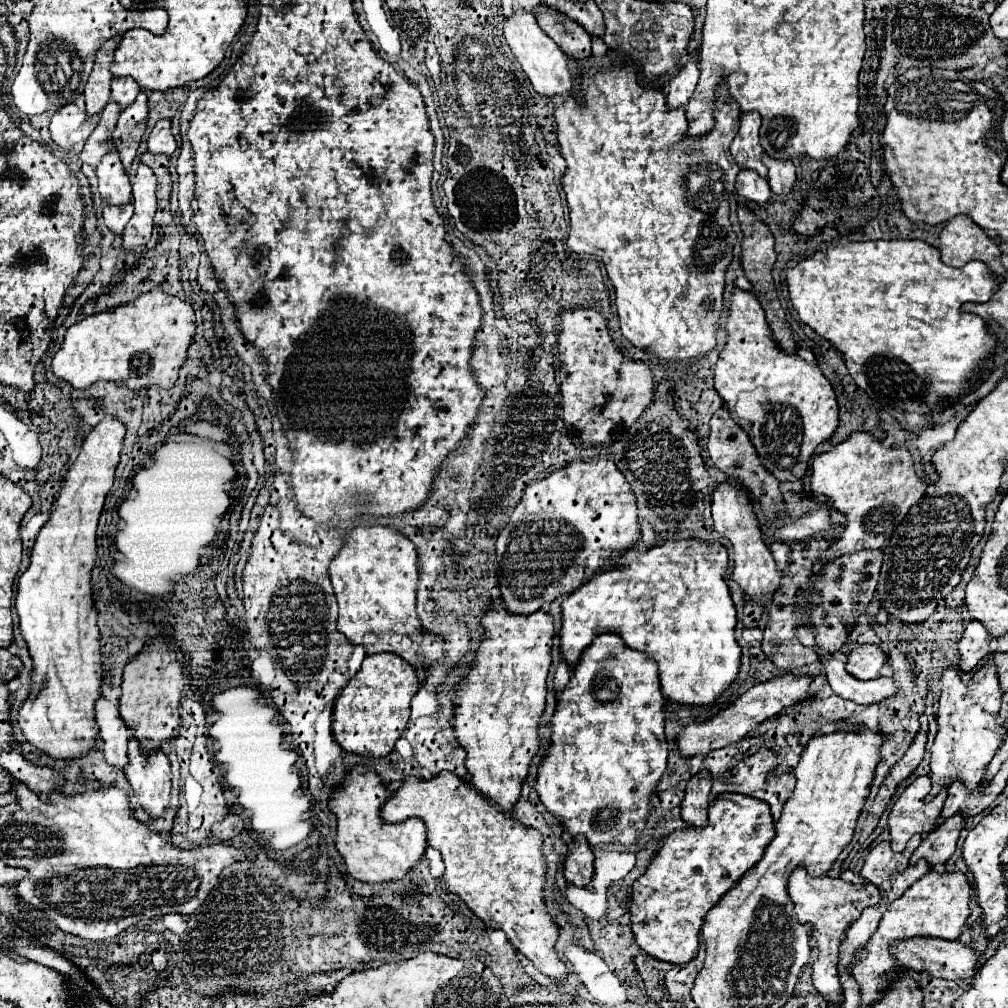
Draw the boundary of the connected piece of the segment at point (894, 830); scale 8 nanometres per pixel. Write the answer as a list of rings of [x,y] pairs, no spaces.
[[[918,776],[910,786],[906,786],[906,790],[894,802],[888,826],[892,834],[890,842],[896,852],[904,850],[906,842],[914,834],[928,834],[938,824],[948,790],[946,788],[940,790],[940,794],[932,802],[926,802],[928,792],[930,792],[930,776]]]

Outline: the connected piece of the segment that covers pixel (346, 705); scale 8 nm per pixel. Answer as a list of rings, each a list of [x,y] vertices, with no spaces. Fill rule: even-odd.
[[[382,652],[366,656],[362,668],[350,678],[334,704],[332,734],[336,742],[350,754],[368,758],[388,756],[410,718],[410,700],[416,694],[414,688],[418,690],[414,668],[406,660],[398,658],[398,654]]]

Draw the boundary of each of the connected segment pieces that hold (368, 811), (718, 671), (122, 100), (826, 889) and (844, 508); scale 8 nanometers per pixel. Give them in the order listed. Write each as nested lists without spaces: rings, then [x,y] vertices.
[[[356,766],[350,770],[342,792],[336,792],[328,802],[330,810],[338,818],[336,848],[342,854],[348,872],[360,882],[376,884],[402,880],[426,854],[428,840],[422,820],[412,818],[406,822],[388,824],[378,818],[378,810],[386,796],[390,796],[390,792],[384,788],[384,782],[374,772],[374,768]]]
[[[668,540],[660,546],[654,546],[652,550],[648,552],[640,552],[640,550],[632,550],[628,554],[622,556],[620,560],[620,566],[622,570],[614,568],[614,570],[608,570],[608,572],[602,572],[602,574],[596,574],[590,582],[586,582],[584,586],[580,586],[578,590],[574,590],[564,602],[562,602],[562,628],[560,628],[560,652],[564,656],[564,660],[568,662],[570,668],[574,668],[582,656],[582,652],[590,646],[590,642],[594,642],[594,638],[598,634],[606,634],[606,632],[612,632],[612,634],[618,634],[624,644],[632,650],[640,650],[644,654],[648,654],[656,664],[658,664],[658,670],[660,670],[660,686],[662,686],[662,694],[668,696],[668,700],[672,702],[678,702],[678,704],[688,704],[688,706],[704,706],[704,704],[712,704],[720,698],[722,692],[726,692],[734,680],[738,678],[738,672],[740,672],[740,658],[742,658],[742,648],[740,644],[736,642],[736,636],[734,636],[734,628],[736,628],[736,608],[734,608],[734,602],[730,598],[730,592],[728,592],[728,586],[724,582],[724,574],[726,574],[726,566],[728,566],[728,552],[726,548],[720,544],[720,542],[698,542],[698,540]]]
[[[114,78],[112,80],[112,100],[120,106],[126,108],[134,102],[134,98],[138,96],[140,88],[136,82],[132,82],[132,78]]]
[[[804,868],[792,872],[788,882],[788,894],[794,902],[796,914],[804,914],[806,922],[814,926],[814,938],[818,942],[818,960],[812,966],[812,982],[816,992],[832,1004],[842,1002],[842,988],[840,988],[840,976],[838,976],[838,958],[840,958],[840,944],[846,938],[848,928],[856,922],[856,918],[862,914],[864,908],[874,906],[882,900],[882,892],[874,884],[848,884],[840,878],[820,876],[812,878],[806,874]]]
[[[854,432],[846,442],[822,452],[812,462],[812,492],[826,496],[846,516],[846,528],[830,546],[826,560],[852,554],[862,548],[882,548],[908,510],[926,494],[928,484],[916,474],[914,460],[906,446],[886,448],[870,432]]]

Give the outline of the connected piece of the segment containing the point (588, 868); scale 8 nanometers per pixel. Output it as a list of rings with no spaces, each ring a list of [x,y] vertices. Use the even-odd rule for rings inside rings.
[[[576,838],[576,846],[564,862],[564,876],[570,884],[586,888],[594,878],[594,852],[584,838]]]

